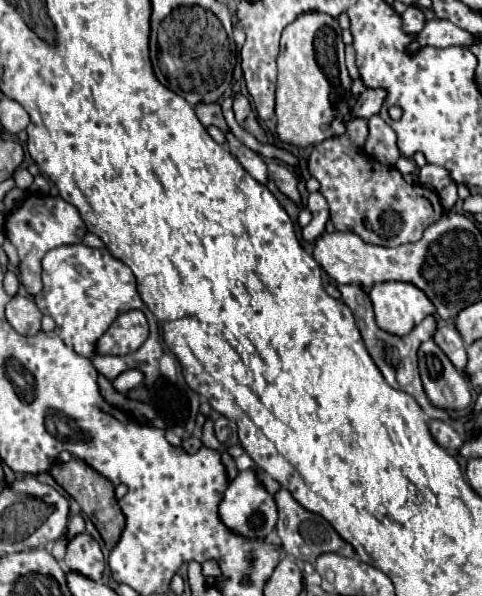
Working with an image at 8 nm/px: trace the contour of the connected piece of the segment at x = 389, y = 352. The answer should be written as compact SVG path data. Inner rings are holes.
M339 285L339 291L341 291L341 295L343 295L343 303L355 313L357 327L359 327L361 335L367 339L367 345L369 345L369 351L371 351L373 361L375 361L377 367L385 373L385 377L389 379L389 385L393 385L395 389L401 389L399 383L395 381L395 365L397 365L397 361L399 361L405 353L409 353L409 351L415 353L423 341L427 341L427 339L431 339L431 337L435 335L435 331L437 331L437 321L435 321L435 317L429 315L429 317L427 317L421 325L417 325L409 335L405 335L405 337L395 337L395 335L383 333L383 331L373 323L373 313L371 313L369 301L367 301L365 305L359 305L359 303L357 303L357 297L363 295L363 289L361 289L361 287L357 287L357 285Z

